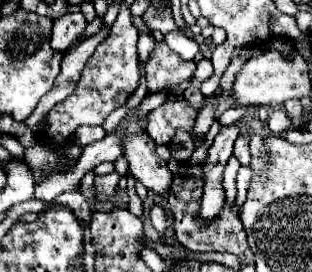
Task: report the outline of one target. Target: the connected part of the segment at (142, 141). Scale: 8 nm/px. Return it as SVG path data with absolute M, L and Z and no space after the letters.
M135 134L125 138L125 158L129 160L129 172L137 182L143 182L143 186L153 192L155 196L169 196L171 194L171 184L173 184L173 174L167 168L167 162L163 162L157 152L155 152L155 142L147 134Z

